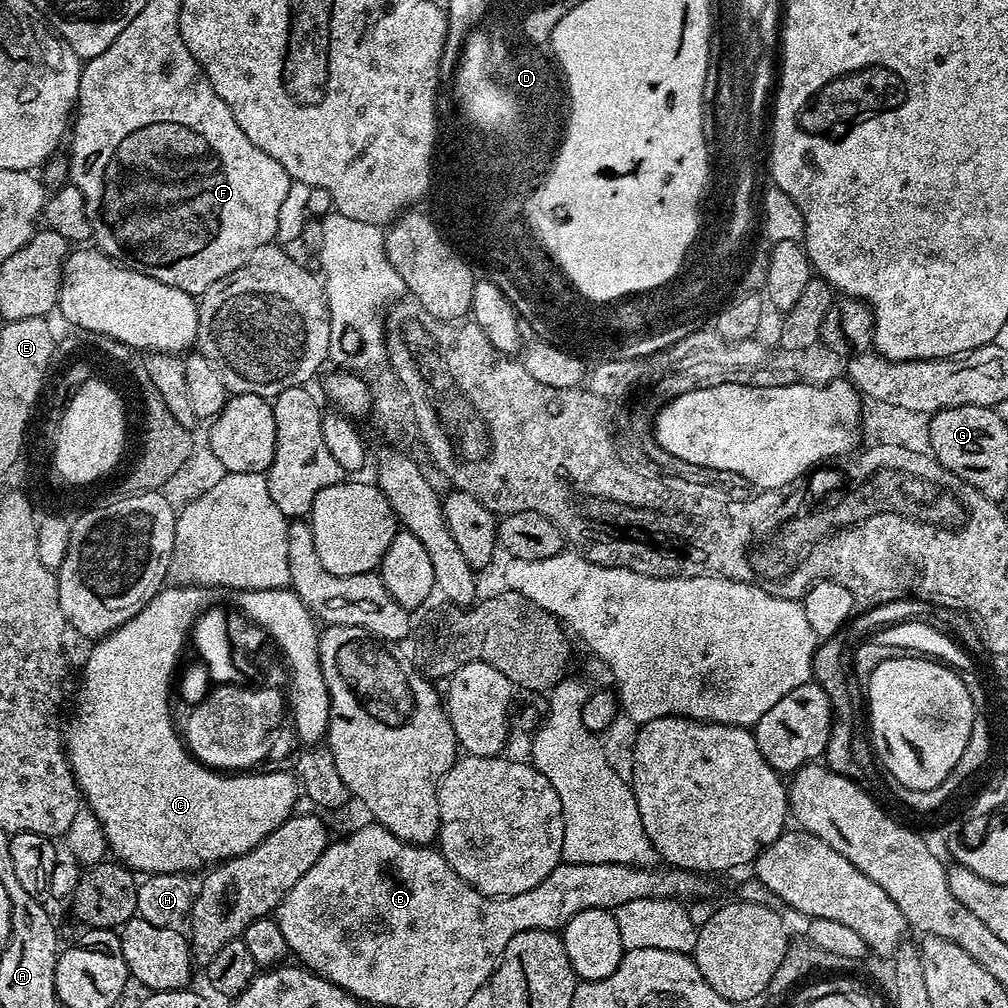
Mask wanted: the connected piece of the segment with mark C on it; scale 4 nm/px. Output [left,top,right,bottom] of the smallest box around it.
[66,586,298,874]

